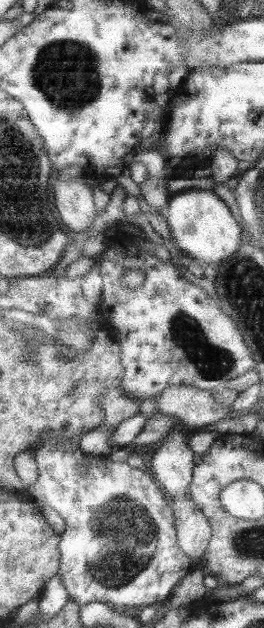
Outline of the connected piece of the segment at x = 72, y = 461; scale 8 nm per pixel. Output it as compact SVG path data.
M48 434L48 439L42 443L37 443L34 448L36 461L39 469L39 478L32 484L30 489L25 490L23 494L30 500L33 500L39 507L51 506L66 522L66 531L61 534L62 541L60 550L62 552L61 569L59 569L59 576L63 578L63 584L68 590L70 598L77 603L81 608L89 603L103 602L117 611L123 611L125 606L151 606L163 604L163 600L171 598L175 588L183 581L185 576L188 576L195 570L196 564L193 559L185 552L178 543L178 527L176 526L176 518L174 517L174 507L171 499L165 494L165 491L158 482L153 478L149 470L141 470L132 468L126 461L111 461L105 455L96 455L84 451L80 447L81 438L58 439L57 437Z

